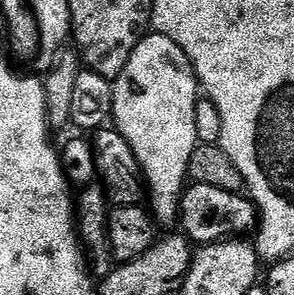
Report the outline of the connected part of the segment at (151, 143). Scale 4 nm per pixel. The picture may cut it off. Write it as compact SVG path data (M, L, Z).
M152 32L134 46L126 70L118 74L112 89L114 127L126 138L130 150L134 150L134 158L138 158L150 200L152 196L150 211L161 225L175 225L182 189L188 180L190 154L194 154L198 143L194 126L198 81L194 66L182 54L178 42Z

